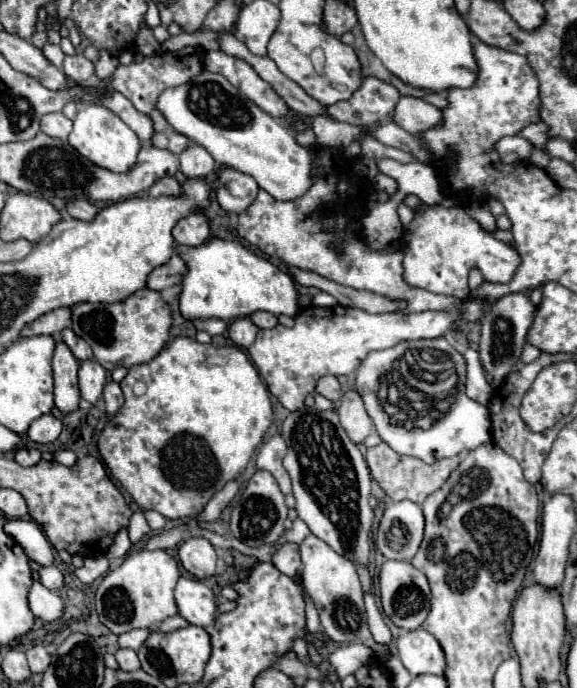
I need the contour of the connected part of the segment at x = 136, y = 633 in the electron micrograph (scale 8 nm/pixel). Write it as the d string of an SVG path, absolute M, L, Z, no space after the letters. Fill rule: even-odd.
M130 630L126 634L120 634L120 646L138 650L144 644L144 640L148 638L148 634L150 634L150 630Z

